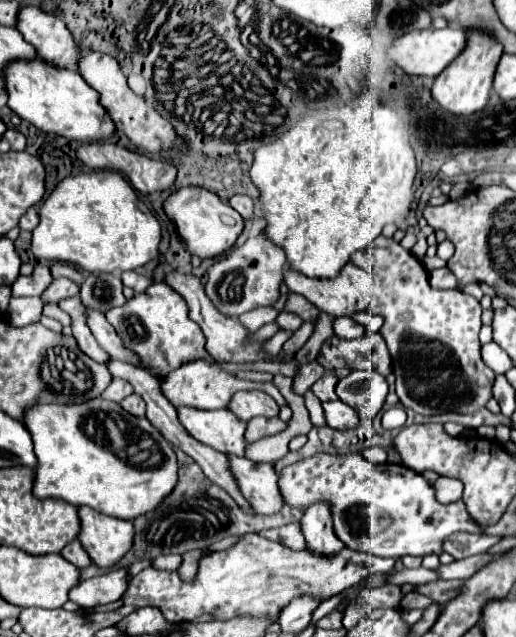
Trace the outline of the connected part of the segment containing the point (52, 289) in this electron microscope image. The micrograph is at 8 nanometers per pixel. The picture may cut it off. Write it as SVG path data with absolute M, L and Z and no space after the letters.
M62 277L62 279L54 279L54 281L48 285L48 289L40 295L40 299L42 299L44 303L58 303L60 299L78 295L78 291L80 291L80 287L78 287L74 281Z

